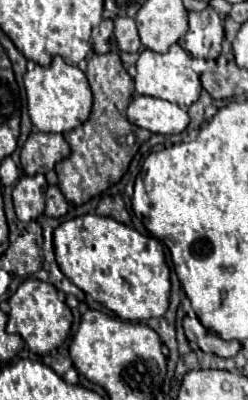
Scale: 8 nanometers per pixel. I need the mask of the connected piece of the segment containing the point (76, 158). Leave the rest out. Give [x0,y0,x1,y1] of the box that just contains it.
[55,52,151,206]

